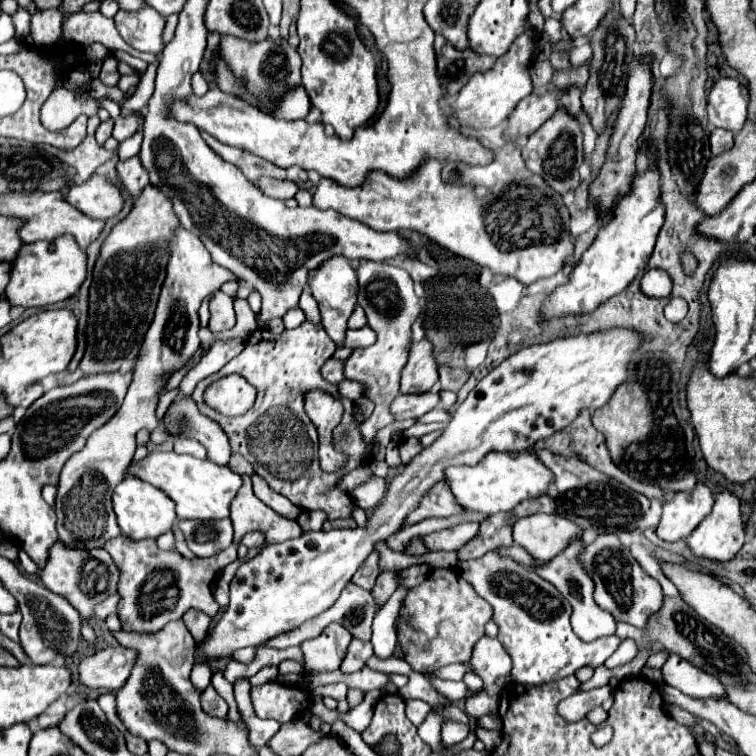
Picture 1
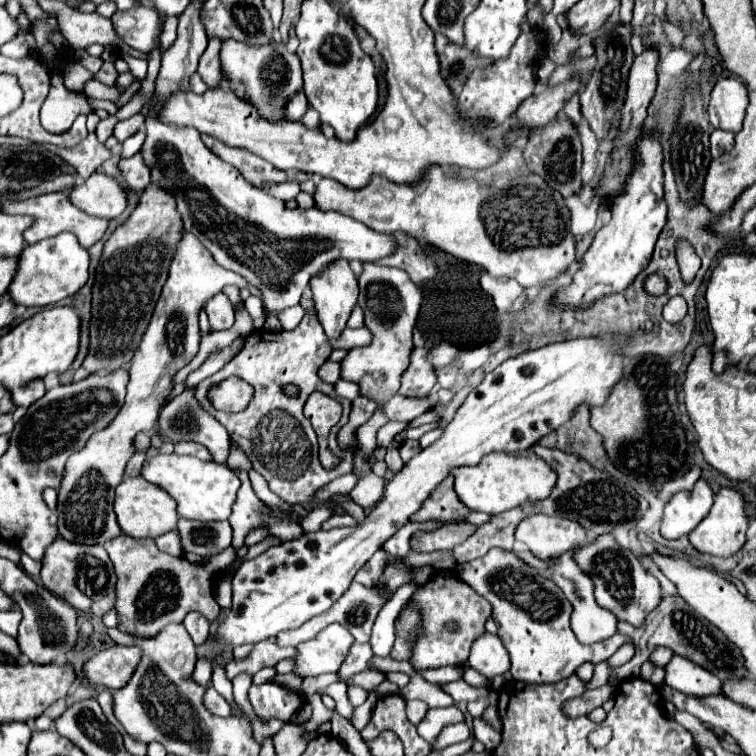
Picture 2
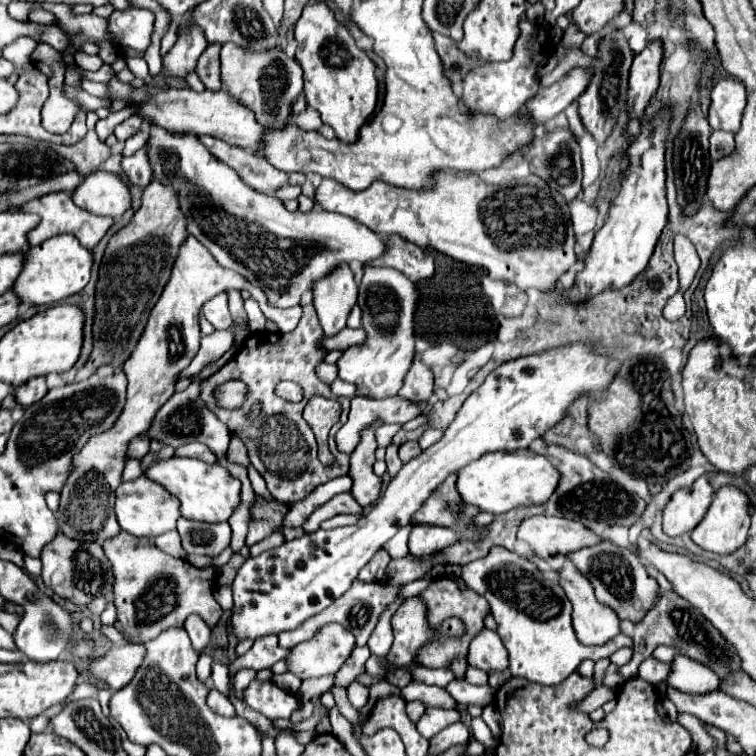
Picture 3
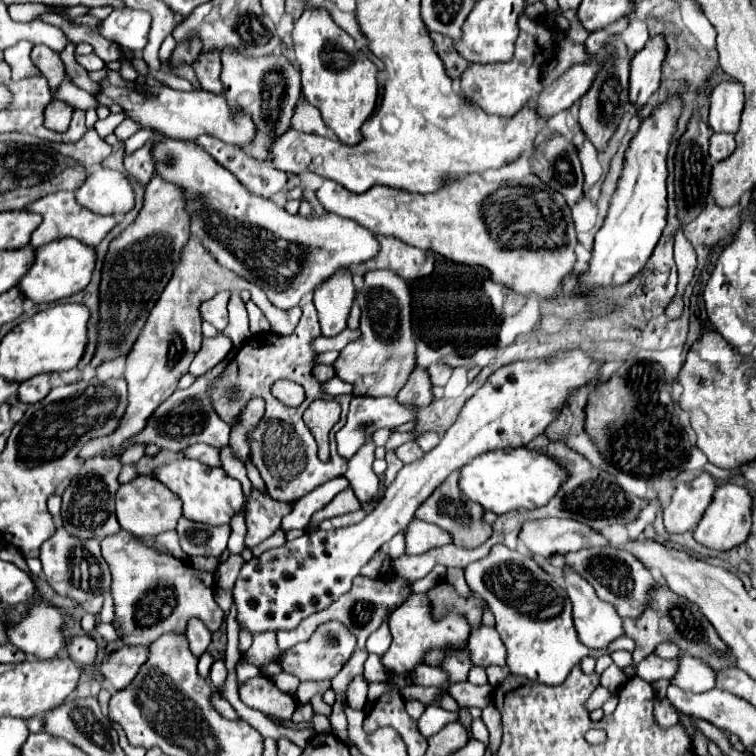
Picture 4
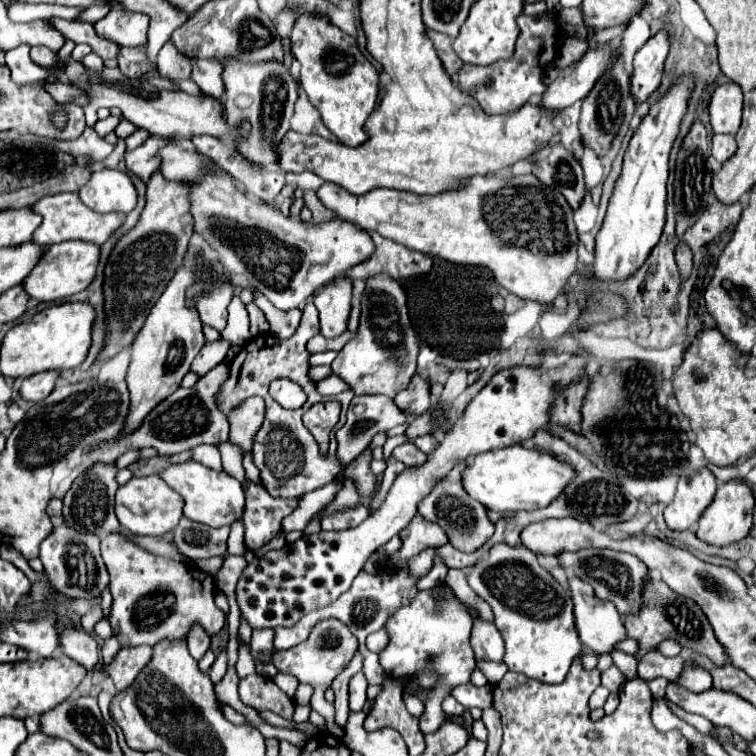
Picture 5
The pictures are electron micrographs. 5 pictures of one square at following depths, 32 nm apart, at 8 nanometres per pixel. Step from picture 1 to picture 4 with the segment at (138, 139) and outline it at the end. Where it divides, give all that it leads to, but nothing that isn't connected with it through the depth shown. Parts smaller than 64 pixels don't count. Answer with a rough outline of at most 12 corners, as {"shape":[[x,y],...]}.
{"shape":[[140,128],[134,136],[124,142],[126,154],[142,148],[152,132]]}

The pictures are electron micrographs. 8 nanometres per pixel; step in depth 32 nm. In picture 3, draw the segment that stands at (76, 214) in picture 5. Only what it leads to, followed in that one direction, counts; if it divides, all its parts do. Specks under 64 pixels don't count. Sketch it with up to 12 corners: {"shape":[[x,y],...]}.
{"shape":[[70,192],[34,198],[8,212],[38,214],[28,244],[74,234],[94,248],[112,218],[78,208]]}

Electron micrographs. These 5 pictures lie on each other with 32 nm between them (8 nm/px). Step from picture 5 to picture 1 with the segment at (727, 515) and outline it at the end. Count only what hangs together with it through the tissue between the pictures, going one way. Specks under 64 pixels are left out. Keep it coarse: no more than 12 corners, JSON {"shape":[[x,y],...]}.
{"shape":[[716,496],[686,538],[696,558],[728,562],[744,544],[740,500]]}

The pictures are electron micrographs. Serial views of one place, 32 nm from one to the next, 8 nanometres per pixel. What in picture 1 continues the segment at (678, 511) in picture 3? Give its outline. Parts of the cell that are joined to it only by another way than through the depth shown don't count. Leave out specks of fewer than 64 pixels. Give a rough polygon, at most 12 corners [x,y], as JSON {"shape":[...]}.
{"shape":[[704,484],[678,492],[662,508],[656,534],[664,542],[688,538],[710,514]]}

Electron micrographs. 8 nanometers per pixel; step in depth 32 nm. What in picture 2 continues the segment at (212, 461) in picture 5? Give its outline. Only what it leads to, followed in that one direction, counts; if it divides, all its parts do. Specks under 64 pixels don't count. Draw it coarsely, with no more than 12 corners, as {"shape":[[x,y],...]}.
{"shape":[[178,442],[176,454],[210,460],[208,450],[198,442]]}

